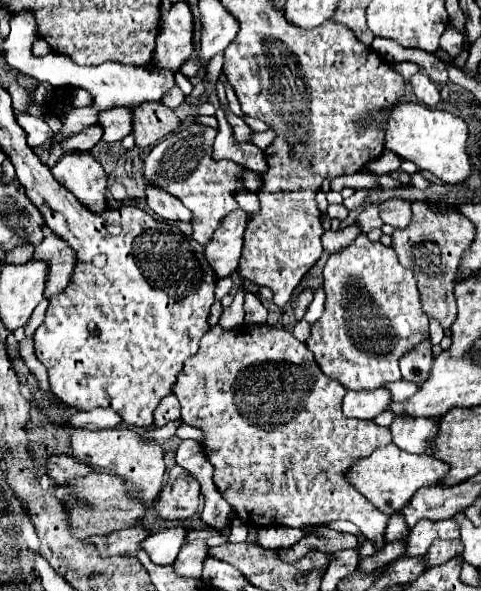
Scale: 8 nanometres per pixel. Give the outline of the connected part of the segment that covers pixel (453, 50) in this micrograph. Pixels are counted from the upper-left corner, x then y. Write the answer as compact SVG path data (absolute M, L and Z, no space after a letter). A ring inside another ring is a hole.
M448 28L440 38L440 50L446 52L450 58L456 58L462 52L464 36L456 28Z

